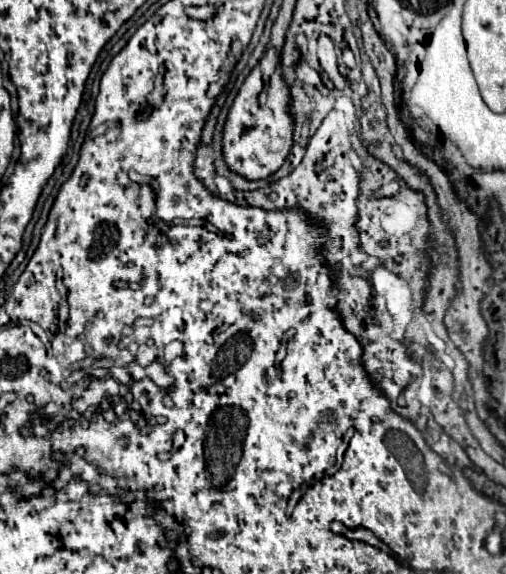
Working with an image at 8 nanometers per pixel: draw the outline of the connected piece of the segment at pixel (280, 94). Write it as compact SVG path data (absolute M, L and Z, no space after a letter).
M255 67L247 75L241 89L237 91L233 105L229 107L223 125L223 159L229 171L241 175L247 181L259 181L267 179L283 165L293 145L293 121L289 115L289 99L289 89L281 77L281 69L277 69L269 77L267 85L261 77L259 67Z

